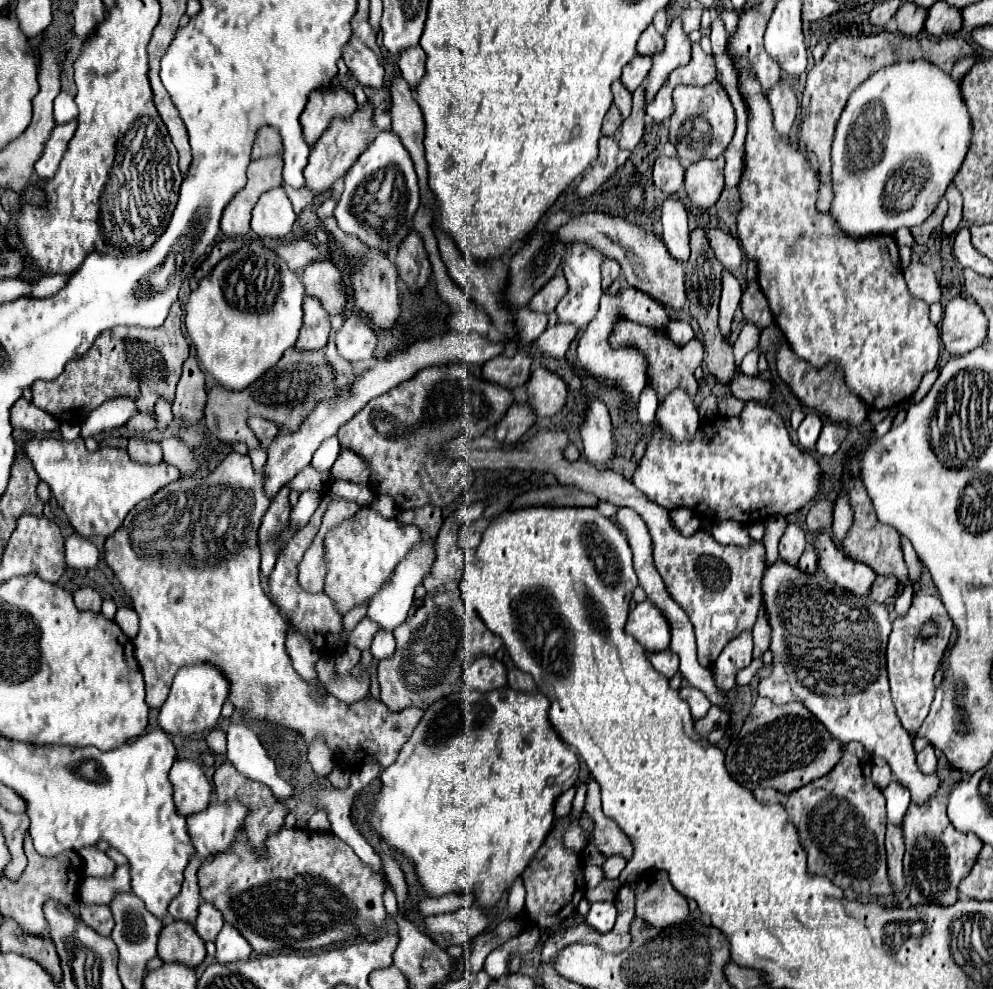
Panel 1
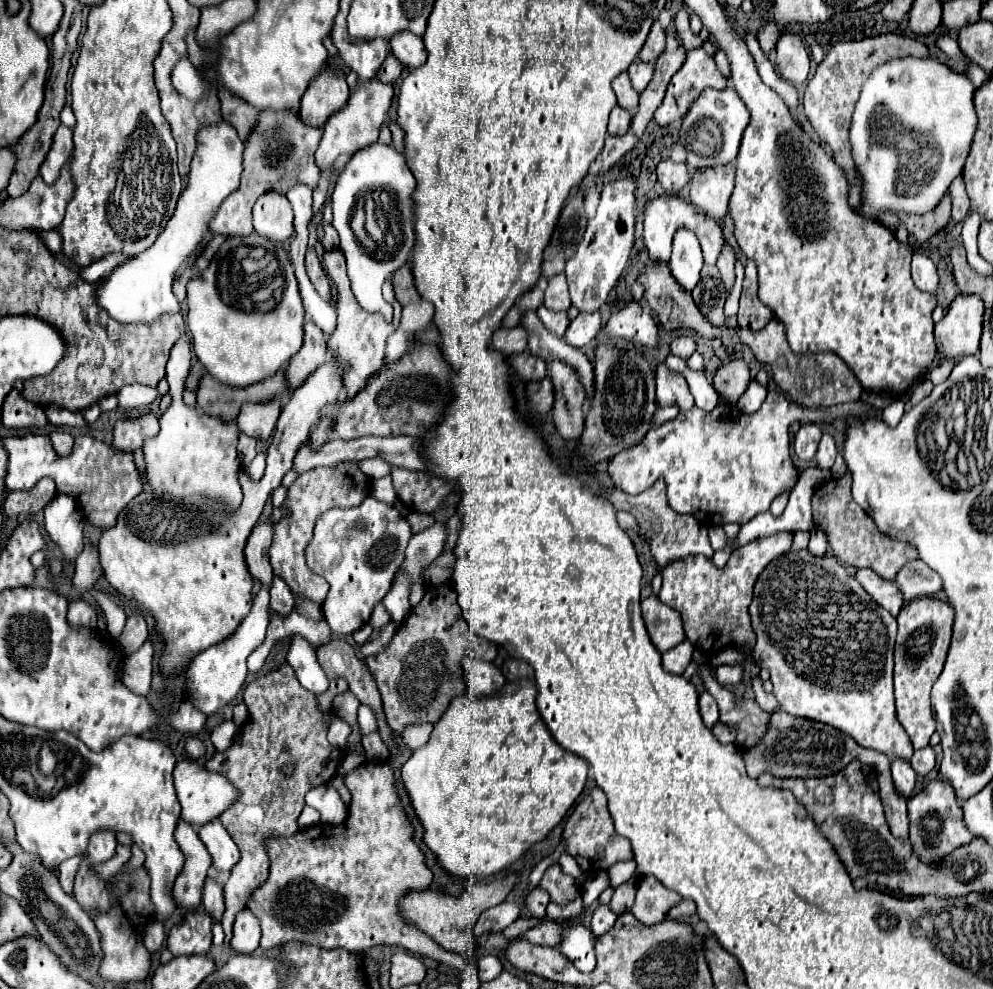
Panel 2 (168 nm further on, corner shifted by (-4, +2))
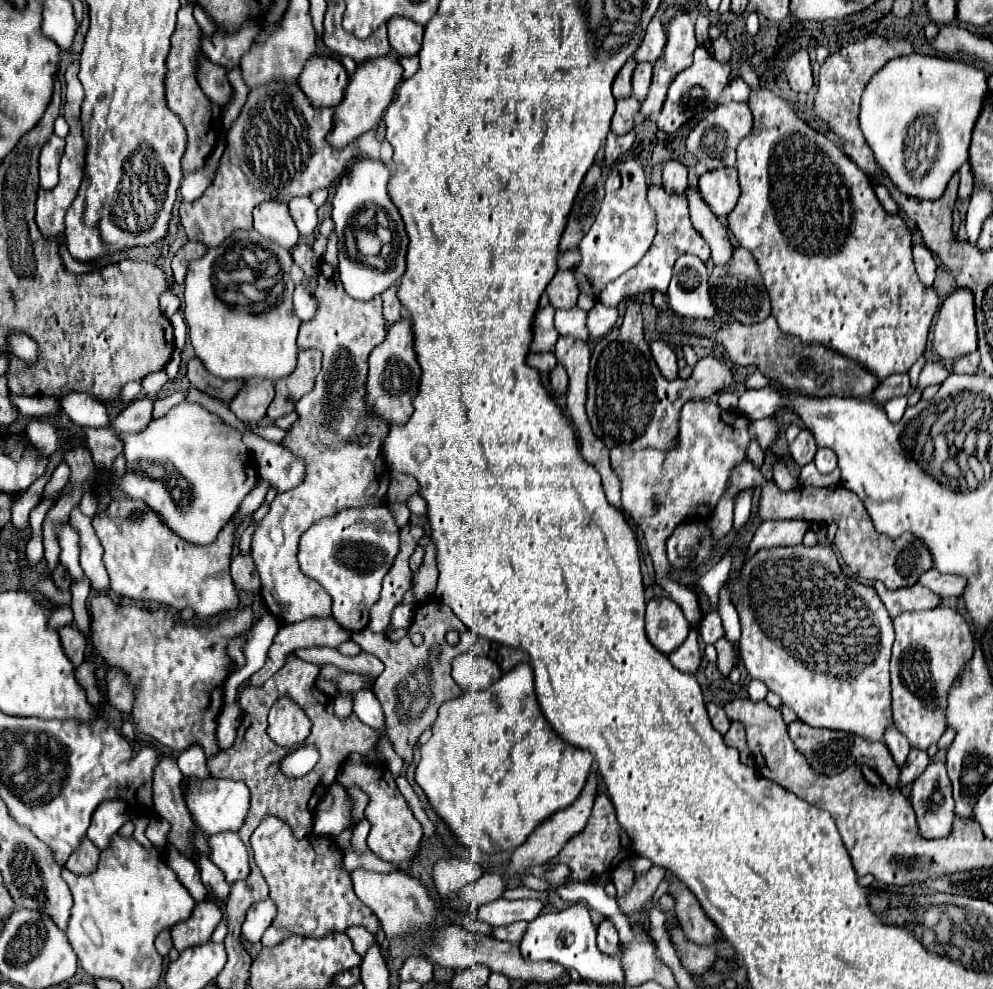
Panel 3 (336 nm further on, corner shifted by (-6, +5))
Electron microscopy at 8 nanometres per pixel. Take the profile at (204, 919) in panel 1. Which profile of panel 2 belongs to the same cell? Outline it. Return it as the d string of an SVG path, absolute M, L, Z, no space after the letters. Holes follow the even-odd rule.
M206 878L204 892L202 892L202 906L216 922L220 922L220 918L224 914L224 890L212 878Z

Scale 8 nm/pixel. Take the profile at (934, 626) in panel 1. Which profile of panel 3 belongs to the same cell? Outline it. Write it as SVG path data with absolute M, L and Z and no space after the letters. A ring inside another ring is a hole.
M946 605L930 611L904 611L894 619L894 629L896 641L890 661L894 725L914 749L928 749L946 731L946 689L972 655L974 637L966 617Z

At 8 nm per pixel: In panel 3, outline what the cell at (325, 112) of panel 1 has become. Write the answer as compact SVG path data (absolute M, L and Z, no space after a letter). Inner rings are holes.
M314 57L306 63L298 85L314 107L336 107L344 99L348 73L334 57Z

